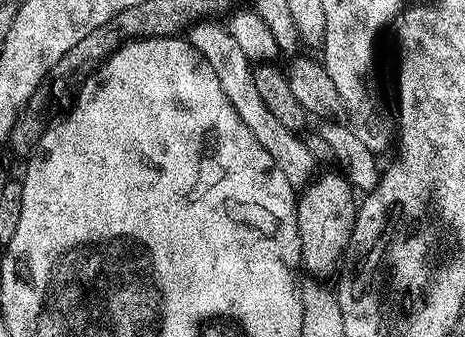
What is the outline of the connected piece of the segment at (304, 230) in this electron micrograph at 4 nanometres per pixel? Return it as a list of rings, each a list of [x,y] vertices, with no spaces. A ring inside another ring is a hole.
[[[342,172],[336,174],[319,173],[317,178],[301,191],[298,203],[298,231],[302,249],[302,266],[307,275],[318,280],[326,280],[330,273],[339,269],[346,253],[346,245],[354,231],[354,221],[358,218],[359,203],[354,202],[356,191]]]

